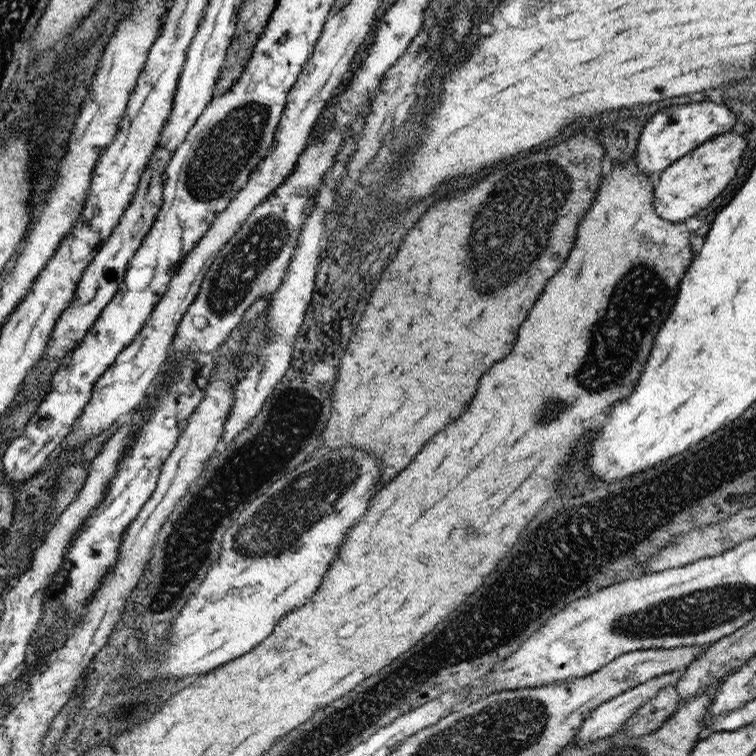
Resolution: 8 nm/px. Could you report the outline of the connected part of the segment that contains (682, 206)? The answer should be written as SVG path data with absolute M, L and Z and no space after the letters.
M733 129L718 134L662 171L661 182L653 190L656 215L673 223L682 223L704 210L736 176L742 154L748 148L748 134L744 134L738 134Z

